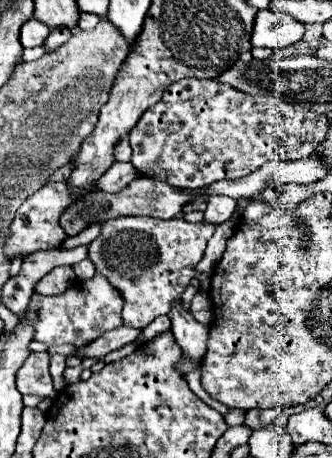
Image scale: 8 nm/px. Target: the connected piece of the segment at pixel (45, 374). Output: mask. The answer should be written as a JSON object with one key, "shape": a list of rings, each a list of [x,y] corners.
{"shape":[[[31,354],[17,372],[17,390],[41,398],[53,398],[55,388],[49,374],[49,354]]]}

